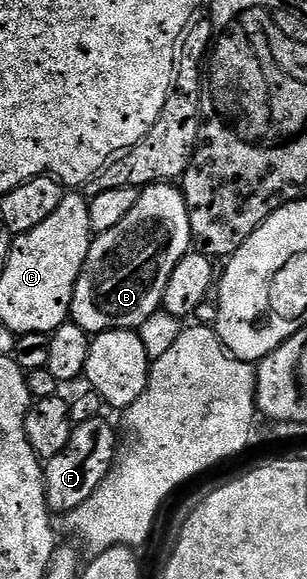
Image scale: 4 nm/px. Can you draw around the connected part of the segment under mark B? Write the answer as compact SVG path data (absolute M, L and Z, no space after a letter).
M156 182L153 186L145 187L145 189L139 193L132 212L128 212L128 216L124 216L124 220L120 220L120 224L116 224L116 228L108 228L108 232L97 235L97 237L91 241L90 251L86 257L86 262L82 265L82 271L80 272L78 283L74 289L74 299L70 305L70 318L77 326L84 328L86 333L91 336L102 334L105 330L138 330L150 316L160 310L162 297L166 291L166 285L172 276L172 272L176 268L176 264L180 264L180 260L183 256L191 253L191 250L192 239L190 237L190 225L188 224L188 208L186 207L186 198L182 195L181 189L179 189L177 185L168 182Z

